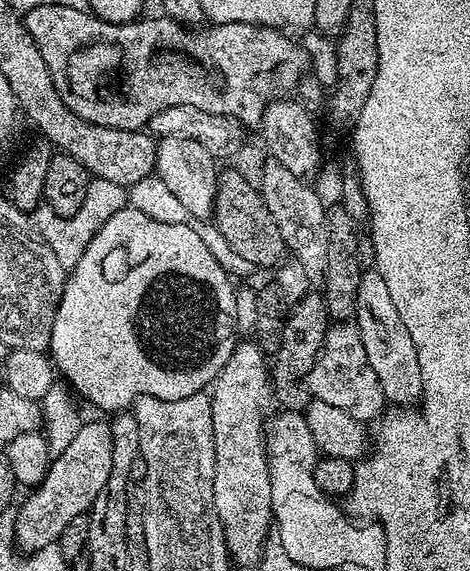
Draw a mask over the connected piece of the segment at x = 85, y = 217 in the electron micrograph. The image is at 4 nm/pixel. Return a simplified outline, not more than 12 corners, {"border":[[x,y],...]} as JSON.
{"border":[[91,177],[75,216],[49,204],[32,216],[39,238],[68,272],[111,216],[127,187]]}

